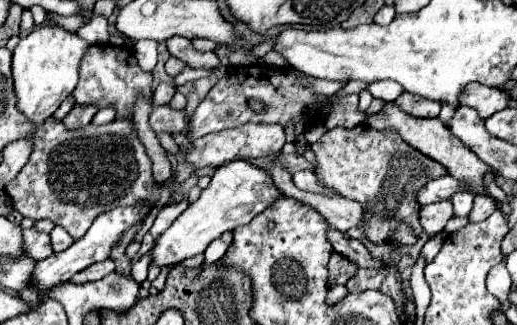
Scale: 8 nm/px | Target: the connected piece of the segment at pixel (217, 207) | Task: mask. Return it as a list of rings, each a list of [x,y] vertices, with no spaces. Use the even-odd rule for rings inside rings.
[[[233,160],[215,170],[209,188],[205,188],[197,202],[189,204],[189,208],[157,238],[153,264],[157,266],[175,266],[183,258],[197,256],[205,252],[207,244],[219,238],[223,232],[233,230],[237,226],[249,224],[257,214],[269,208],[275,200],[285,194],[275,186],[273,178],[265,168],[253,166],[247,160]]]

